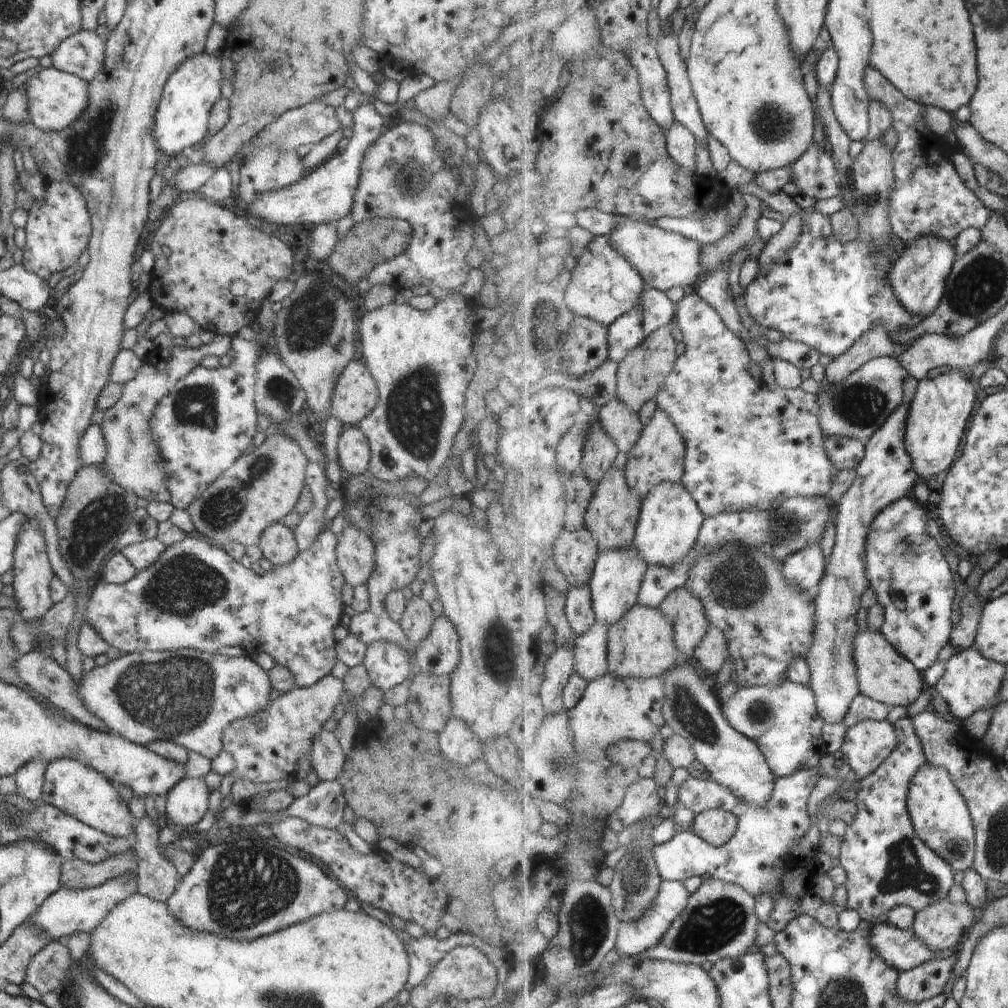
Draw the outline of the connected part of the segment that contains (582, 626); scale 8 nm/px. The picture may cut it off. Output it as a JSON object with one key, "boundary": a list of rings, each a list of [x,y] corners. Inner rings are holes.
{"boundary":[[[590,584],[563,586],[559,612],[563,612],[574,627],[577,636],[588,632],[597,622],[594,594]]]}

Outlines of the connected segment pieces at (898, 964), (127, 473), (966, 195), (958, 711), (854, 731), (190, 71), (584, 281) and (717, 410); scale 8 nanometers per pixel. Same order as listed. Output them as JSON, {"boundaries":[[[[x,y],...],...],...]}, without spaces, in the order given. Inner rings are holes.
{"boundaries":[[[[890,922],[872,926],[870,938],[874,950],[901,973],[915,969],[936,958],[946,958],[953,955],[953,950],[932,952],[922,938],[918,936],[915,928],[908,930],[898,928]]],[[[216,335],[208,344],[202,344],[200,347],[191,349],[190,347],[174,346],[171,361],[156,360],[154,366],[149,363],[142,363],[136,376],[124,383],[122,386],[122,396],[112,408],[105,410],[104,419],[100,428],[106,440],[108,454],[104,458],[104,472],[106,476],[122,486],[124,490],[136,494],[148,502],[168,502],[170,503],[171,494],[166,486],[166,470],[164,462],[160,456],[160,450],[150,436],[150,418],[158,402],[168,396],[168,393],[174,388],[174,384],[181,378],[186,378],[189,372],[200,365],[205,356],[222,357],[231,347],[231,338],[229,336]]],[[[872,66],[866,70],[866,88],[871,100],[878,100],[886,104],[894,116],[893,126],[899,133],[899,141],[894,148],[894,166],[897,173],[897,184],[892,192],[892,202],[890,202],[890,218],[892,218],[892,228],[898,241],[903,246],[918,242],[924,236],[942,236],[946,240],[956,241],[957,238],[968,228],[983,228],[992,218],[991,211],[986,203],[966,185],[960,178],[956,166],[952,161],[952,148],[946,142],[944,135],[938,135],[926,122],[926,108],[918,101],[906,96],[902,90],[896,88],[880,70]]],[[[975,646],[970,650],[961,650],[946,663],[945,675],[936,687],[949,702],[950,710],[954,716],[965,721],[972,718],[976,712],[990,710],[1000,704],[1007,665],[986,658]]],[[[864,720],[858,722],[856,726],[848,727],[845,741],[842,745],[842,751],[847,754],[852,769],[855,774],[861,778],[861,781],[872,776],[885,762],[892,756],[894,750],[898,748],[900,738],[896,725],[890,720],[875,721]]],[[[220,53],[198,54],[196,58],[188,58],[180,68],[168,77],[162,96],[158,103],[154,118],[154,140],[162,154],[174,158],[182,153],[184,148],[198,148],[208,136],[208,121],[211,108],[222,97],[220,82],[222,82],[222,59]]],[[[600,235],[590,243],[563,285],[566,304],[575,315],[596,320],[607,327],[640,306],[648,287],[642,273],[626,258],[626,254],[622,254],[622,250],[618,250],[618,246],[612,244],[610,235]]],[[[694,292],[677,303],[678,326],[685,336],[686,352],[677,360],[674,372],[657,396],[670,418],[676,422],[688,446],[684,486],[694,494],[707,518],[724,512],[742,512],[758,506],[770,506],[780,498],[832,496],[838,466],[826,450],[820,420],[820,396],[797,389],[768,388],[750,372],[750,352],[746,340],[735,333],[717,308]]]]}

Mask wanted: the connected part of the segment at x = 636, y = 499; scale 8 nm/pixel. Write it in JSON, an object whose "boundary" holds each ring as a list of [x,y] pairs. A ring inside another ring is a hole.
{"boundary":[[[618,467],[610,468],[600,484],[595,485],[596,494],[587,512],[586,527],[599,538],[601,552],[606,550],[618,550],[634,544],[637,539],[637,530],[640,523],[640,516],[643,511],[644,498],[640,490],[632,488],[626,482],[626,474]]]}

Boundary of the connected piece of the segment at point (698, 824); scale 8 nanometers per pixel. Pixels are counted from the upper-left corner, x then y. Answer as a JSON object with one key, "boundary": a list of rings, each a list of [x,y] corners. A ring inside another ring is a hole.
{"boundary":[[[713,809],[696,816],[691,829],[710,844],[722,846],[728,844],[738,832],[740,818],[736,813]]]}

